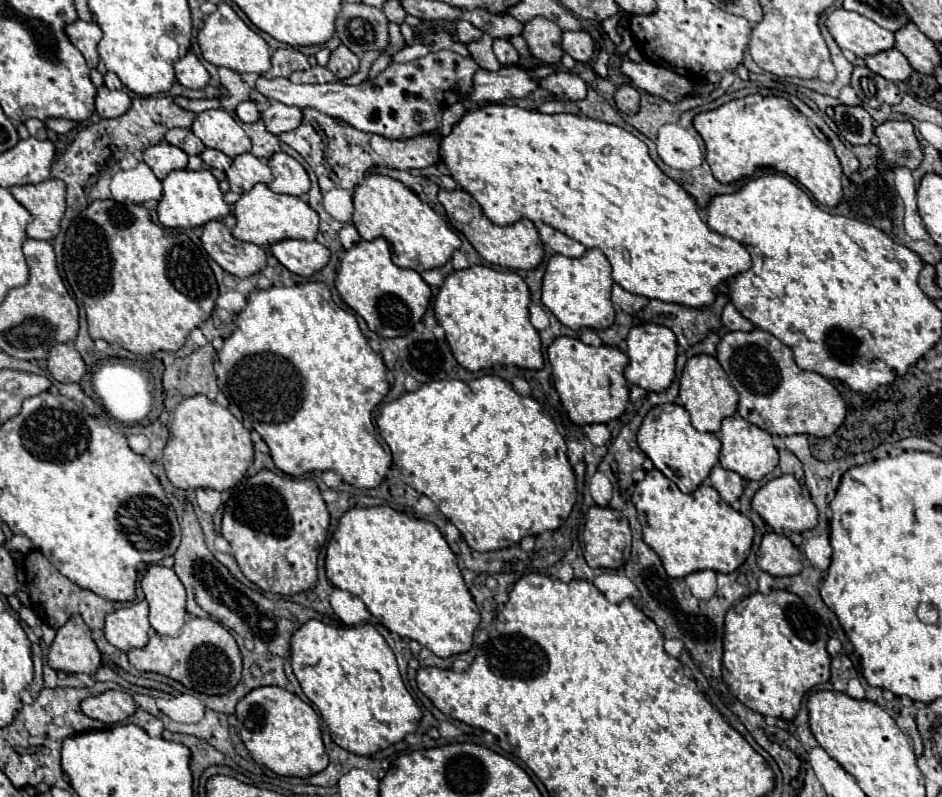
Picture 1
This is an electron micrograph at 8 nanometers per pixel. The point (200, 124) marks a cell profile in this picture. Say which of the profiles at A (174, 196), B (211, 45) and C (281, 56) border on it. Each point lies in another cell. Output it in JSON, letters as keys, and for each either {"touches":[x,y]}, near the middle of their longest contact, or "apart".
{"A":"apart","B":"apart","C":"apart"}

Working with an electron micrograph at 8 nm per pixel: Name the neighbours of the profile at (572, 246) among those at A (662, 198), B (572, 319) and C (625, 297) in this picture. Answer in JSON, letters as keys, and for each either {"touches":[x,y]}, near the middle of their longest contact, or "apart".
{"A":{"touches":[562,232]},"B":{"touches":[569,257]},"C":"apart"}

